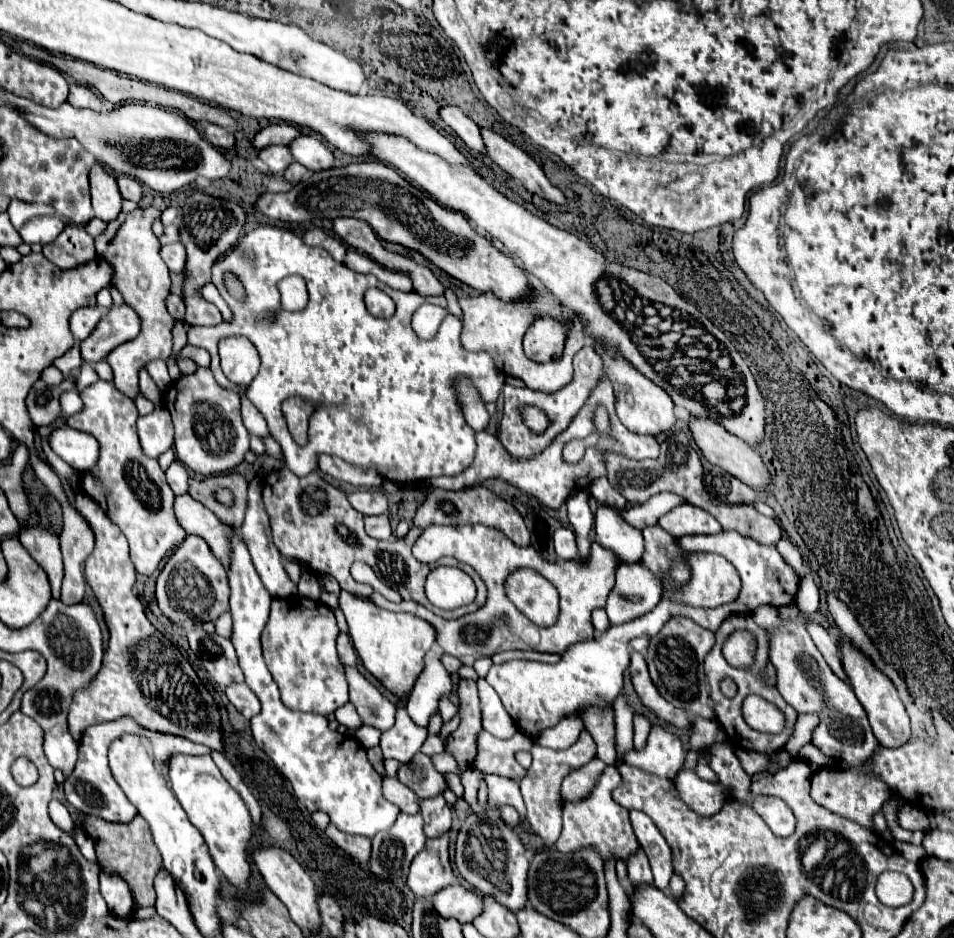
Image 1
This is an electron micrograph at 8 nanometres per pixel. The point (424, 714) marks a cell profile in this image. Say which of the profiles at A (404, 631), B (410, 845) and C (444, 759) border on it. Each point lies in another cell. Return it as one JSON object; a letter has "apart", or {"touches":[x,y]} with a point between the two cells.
{"A":{"touches":[420,670]},"B":"apart","C":"apart"}

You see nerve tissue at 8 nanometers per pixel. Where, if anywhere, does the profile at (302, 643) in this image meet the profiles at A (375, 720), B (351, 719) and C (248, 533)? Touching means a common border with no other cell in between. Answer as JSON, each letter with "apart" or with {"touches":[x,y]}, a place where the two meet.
{"A":{"touches":[347,682]},"B":{"touches":[341,705]},"C":{"touches":[285,597]}}

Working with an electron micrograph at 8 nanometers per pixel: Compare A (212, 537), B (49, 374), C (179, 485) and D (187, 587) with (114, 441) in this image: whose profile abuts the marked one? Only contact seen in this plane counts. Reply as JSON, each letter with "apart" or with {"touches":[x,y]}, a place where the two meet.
{"A":{"touches":[176,518]},"B":"apart","C":{"touches":[169,484]},"D":{"touches":[182,542]}}

